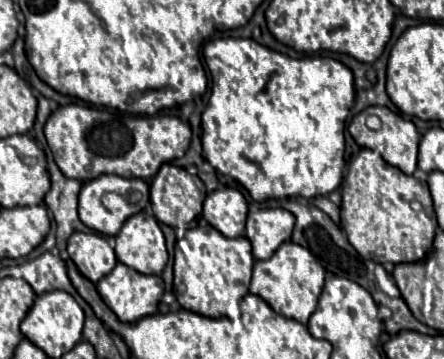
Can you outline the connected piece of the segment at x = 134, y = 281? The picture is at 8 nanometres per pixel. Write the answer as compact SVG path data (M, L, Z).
M119 262L109 276L105 276L103 280L97 282L97 292L103 298L103 302L117 314L117 318L121 322L137 322L137 320L157 312L157 306L163 296L163 280L159 276L139 274Z

